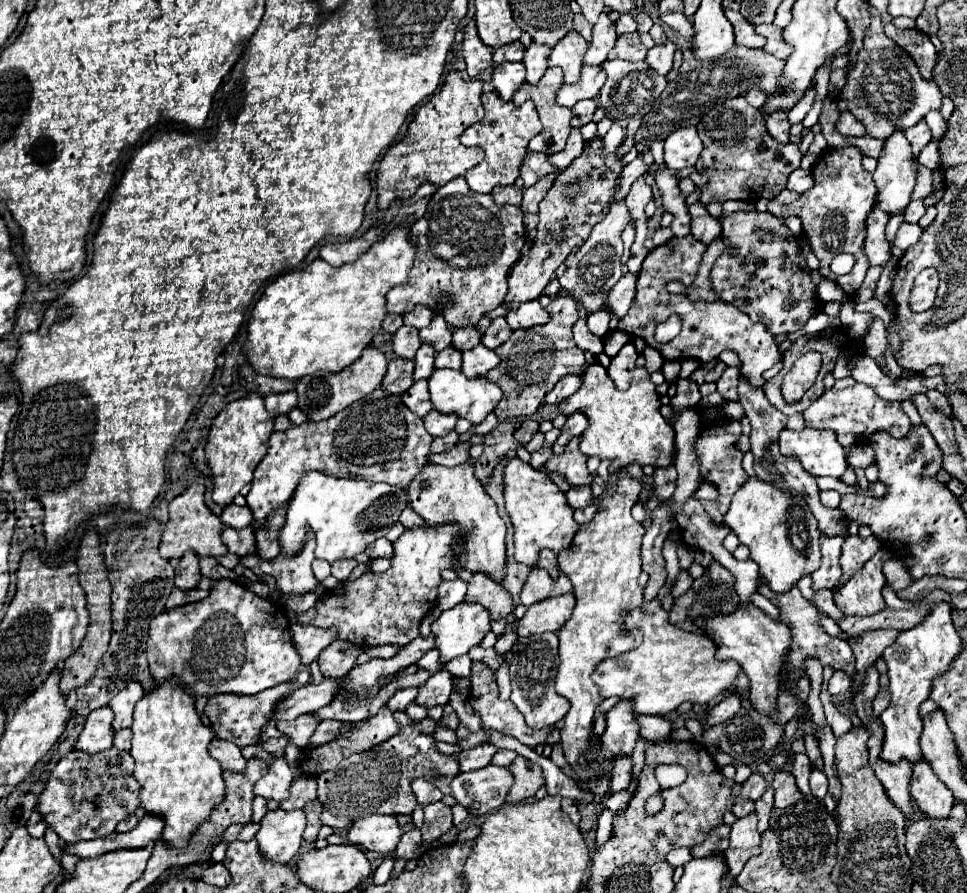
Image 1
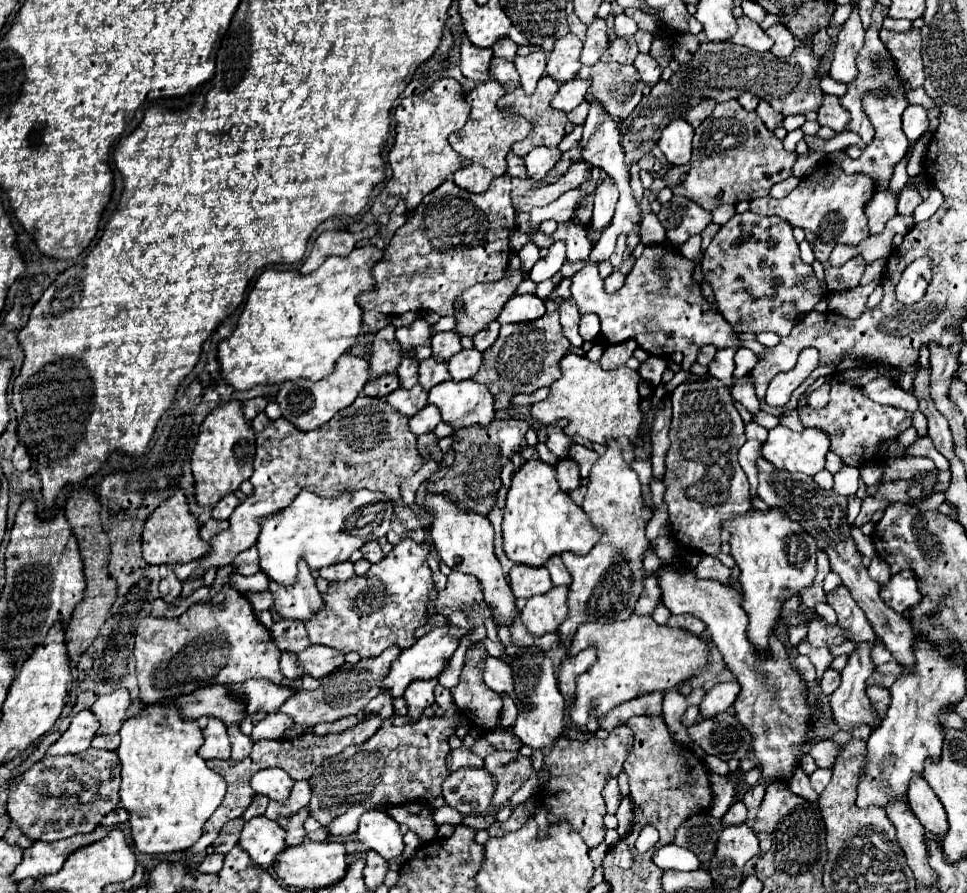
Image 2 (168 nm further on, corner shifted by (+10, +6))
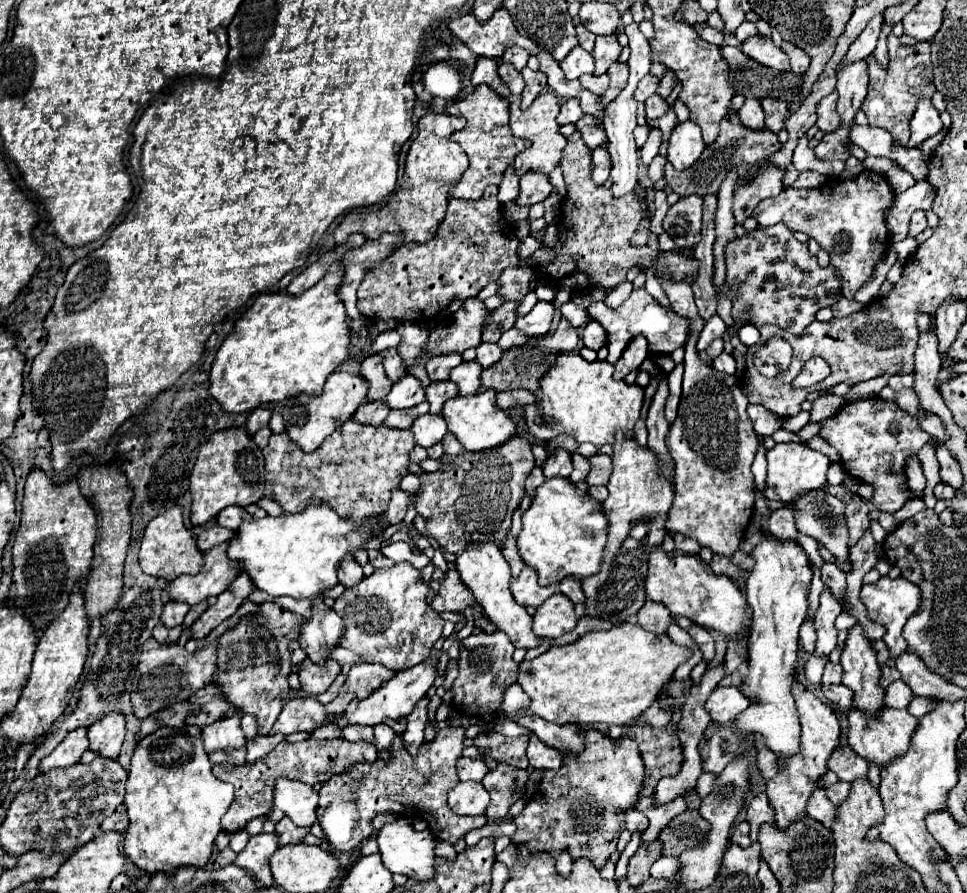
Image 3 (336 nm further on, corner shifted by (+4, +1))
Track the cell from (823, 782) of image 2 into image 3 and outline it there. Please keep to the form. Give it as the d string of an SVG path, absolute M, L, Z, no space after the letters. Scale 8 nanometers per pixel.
M840 781L840 783L832 785L832 787L828 787L828 789L826 789L826 795L828 795L828 799L830 799L834 805L844 803L844 799L848 799L848 791L850 791L850 787L852 787L850 783Z

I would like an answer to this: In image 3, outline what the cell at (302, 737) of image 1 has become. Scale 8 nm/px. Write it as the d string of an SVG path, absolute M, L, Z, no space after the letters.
M256 735L252 739L248 739L246 743L246 761L254 763L258 759L262 759L264 755L268 755L280 741L284 741L284 735Z

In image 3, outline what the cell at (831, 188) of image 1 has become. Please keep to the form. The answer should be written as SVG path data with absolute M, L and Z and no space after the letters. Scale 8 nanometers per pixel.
M862 171L852 181L828 181L816 189L784 187L780 195L764 199L752 213L760 227L782 223L790 231L802 231L816 239L828 251L830 263L842 277L842 295L854 299L854 293L872 275L876 263L890 247L890 235L884 221L884 211L892 207L894 193L884 175Z

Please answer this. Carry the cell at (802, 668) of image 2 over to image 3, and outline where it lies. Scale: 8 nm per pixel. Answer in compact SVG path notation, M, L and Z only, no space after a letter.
M812 655L810 659L808 659L808 663L806 663L806 679L810 681L810 683L814 683L814 685L820 685L820 681L822 681L822 671L824 671L824 665L828 663L828 659L826 657L818 657L818 655Z

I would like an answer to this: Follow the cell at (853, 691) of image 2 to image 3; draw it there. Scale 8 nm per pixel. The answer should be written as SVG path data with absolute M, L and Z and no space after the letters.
M852 707L848 713L848 721L850 721L850 729L848 729L850 747L858 755L862 755L868 763L876 763L880 769L888 767L896 757L902 757L908 751L914 729L920 725L918 717L910 715L908 709L888 709L888 707L878 711L876 715L862 713Z

